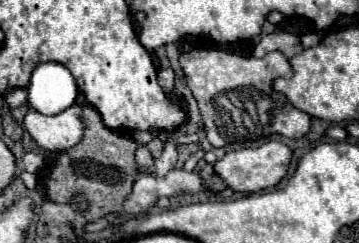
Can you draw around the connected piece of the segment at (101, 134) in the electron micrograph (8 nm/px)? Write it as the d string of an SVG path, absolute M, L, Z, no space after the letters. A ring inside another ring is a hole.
M82 105L82 117L86 125L84 137L78 145L58 155L56 165L46 179L46 195L56 203L70 203L70 197L82 191L90 203L88 211L84 211L82 215L88 221L98 221L104 215L120 213L124 197L132 193L132 183L136 177L134 153L138 149L138 143L126 135L104 127L98 111L90 105Z

